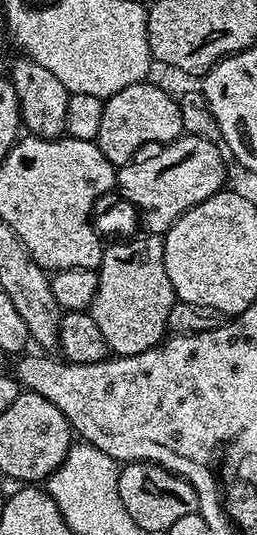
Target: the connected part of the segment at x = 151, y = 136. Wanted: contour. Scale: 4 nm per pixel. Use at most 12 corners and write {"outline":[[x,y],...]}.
{"outline":[[160,86],[105,98],[96,143],[115,167],[183,136]]}

